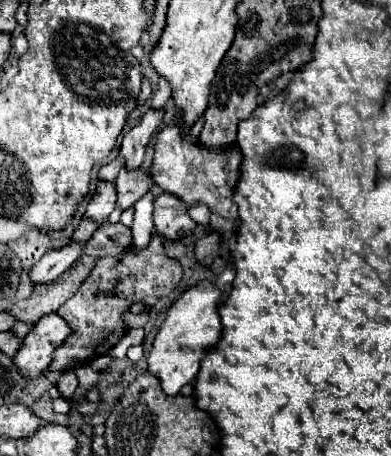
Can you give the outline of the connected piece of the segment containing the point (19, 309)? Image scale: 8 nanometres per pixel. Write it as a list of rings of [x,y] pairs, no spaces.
[[[83,256],[77,264],[73,264],[67,272],[59,276],[59,280],[51,280],[51,284],[37,284],[33,294],[27,300],[19,300],[11,306],[11,314],[17,320],[25,320],[35,324],[45,314],[57,312],[59,306],[63,306],[87,280],[91,274],[91,268],[95,268],[99,258],[95,256]]]

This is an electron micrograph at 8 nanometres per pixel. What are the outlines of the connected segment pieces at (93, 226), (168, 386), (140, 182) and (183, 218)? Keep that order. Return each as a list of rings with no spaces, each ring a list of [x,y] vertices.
[[[83,218],[81,222],[79,222],[79,226],[77,226],[77,230],[75,230],[75,238],[73,238],[73,242],[77,242],[77,240],[87,240],[87,238],[91,238],[93,236],[93,232],[95,230],[99,230],[99,222],[95,222],[95,220],[91,220],[91,218]]]
[[[201,280],[187,292],[183,292],[181,298],[167,310],[167,318],[149,354],[149,372],[161,380],[161,388],[165,390],[165,394],[175,396],[185,384],[193,382],[201,368],[201,358],[211,348],[215,348],[215,344],[219,344],[223,330],[217,312],[219,300],[221,288],[211,280]]]
[[[135,168],[135,172],[121,170],[115,184],[117,184],[117,204],[121,208],[133,206],[145,192],[153,188],[151,172],[143,168]]]
[[[161,192],[155,198],[153,222],[155,230],[169,240],[191,236],[197,226],[197,222],[189,216],[189,206],[181,200],[175,200],[175,196],[167,196],[167,192]]]

